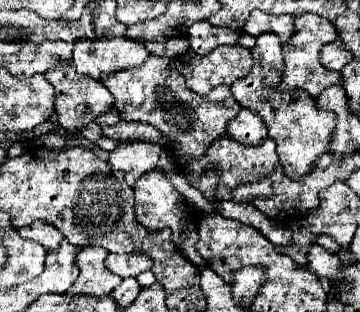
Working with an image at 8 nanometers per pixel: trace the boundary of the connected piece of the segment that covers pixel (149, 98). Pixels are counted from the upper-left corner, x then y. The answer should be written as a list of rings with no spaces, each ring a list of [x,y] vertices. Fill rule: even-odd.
[[[150,55],[148,61],[140,67],[104,75],[100,81],[114,95],[114,107],[120,111],[120,117],[124,121],[150,123],[174,141],[180,152],[172,153],[179,159],[176,163],[182,171],[190,157],[202,157],[210,141],[218,139],[220,135],[226,135],[226,123],[234,119],[240,111],[240,105],[238,101],[234,101],[229,86],[220,85],[204,97],[196,95],[192,89],[188,89],[186,79],[172,67],[170,59],[156,55]]]

